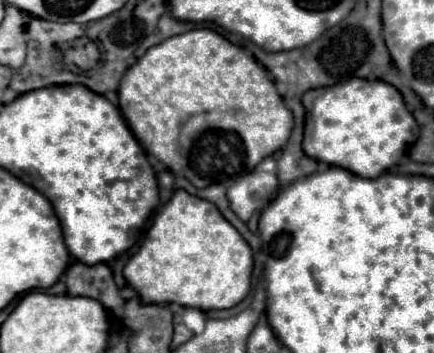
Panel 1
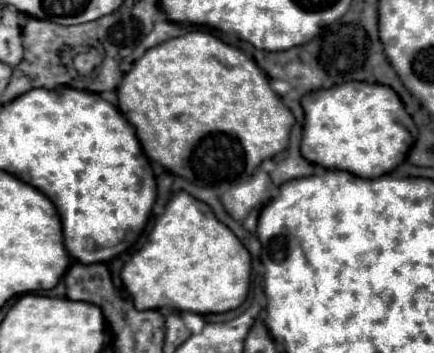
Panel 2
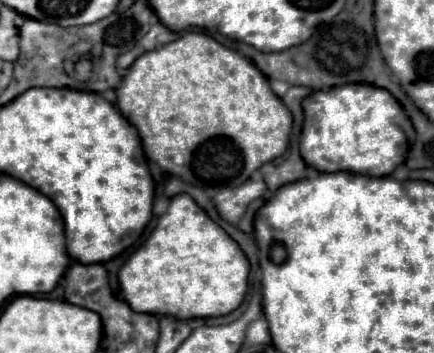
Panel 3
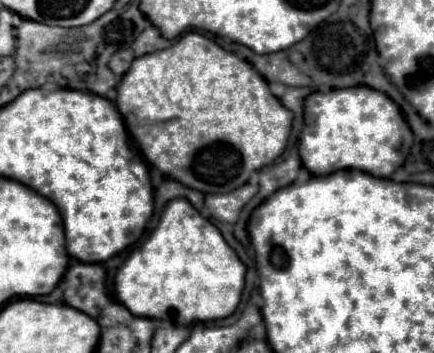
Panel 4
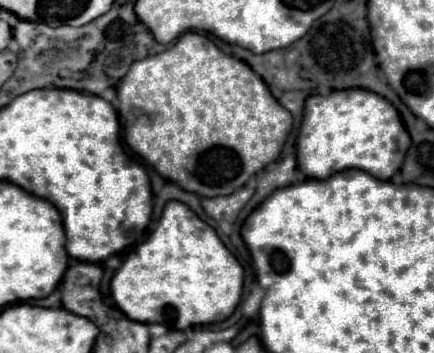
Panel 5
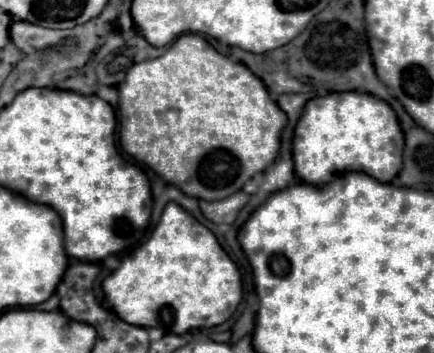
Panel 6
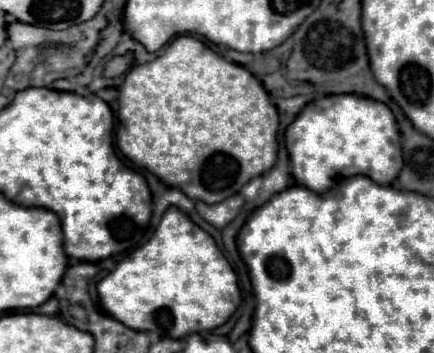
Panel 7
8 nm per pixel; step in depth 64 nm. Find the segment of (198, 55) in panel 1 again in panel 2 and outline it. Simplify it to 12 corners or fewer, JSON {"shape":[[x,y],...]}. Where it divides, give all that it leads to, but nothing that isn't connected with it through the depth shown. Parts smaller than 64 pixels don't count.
{"shape":[[206,32],[118,86],[146,156],[196,186],[286,150],[266,72]]}

